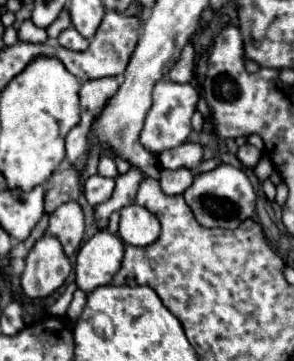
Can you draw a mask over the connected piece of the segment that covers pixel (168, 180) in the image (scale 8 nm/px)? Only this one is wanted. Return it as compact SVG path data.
M162 169L160 171L160 187L168 195L182 195L184 189L192 185L192 181L194 181L194 175L190 169L176 169L176 171Z

